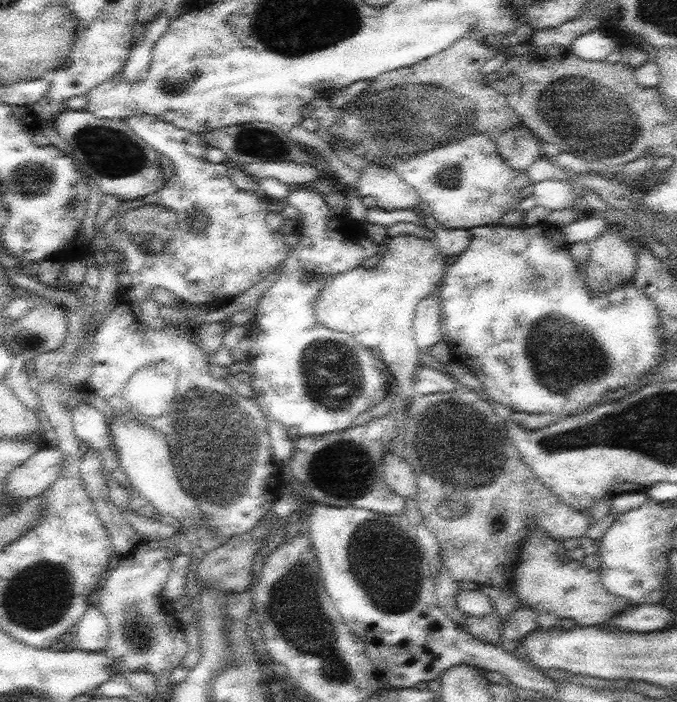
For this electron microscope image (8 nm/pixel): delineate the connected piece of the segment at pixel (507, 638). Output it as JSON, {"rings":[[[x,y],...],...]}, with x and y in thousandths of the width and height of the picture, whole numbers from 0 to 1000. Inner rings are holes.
{"rings":[[[774,865],[756,870],[743,883],[744,896],[740,916],[747,929],[762,930],[767,926],[771,912],[795,896],[793,875]]]}

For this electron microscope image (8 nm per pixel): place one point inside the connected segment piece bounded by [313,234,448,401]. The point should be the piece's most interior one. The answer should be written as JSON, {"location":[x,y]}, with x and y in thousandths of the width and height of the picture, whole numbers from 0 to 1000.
{"location":[557,436]}

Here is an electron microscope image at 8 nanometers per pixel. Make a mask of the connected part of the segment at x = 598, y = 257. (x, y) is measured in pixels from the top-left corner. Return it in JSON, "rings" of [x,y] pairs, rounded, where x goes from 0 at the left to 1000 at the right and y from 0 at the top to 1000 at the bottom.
{"rings":[[[901,325],[871,348],[871,362],[863,380],[863,405],[874,422],[886,422],[935,402],[941,383],[941,356],[919,330]]]}

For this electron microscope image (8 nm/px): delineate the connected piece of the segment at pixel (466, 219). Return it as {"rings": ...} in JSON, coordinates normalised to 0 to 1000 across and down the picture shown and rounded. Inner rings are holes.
{"rings":[[[716,188],[693,189],[679,199],[614,219],[589,244],[620,279],[623,293],[635,293],[635,308],[654,325],[694,328],[733,321],[742,308],[765,299],[773,283],[768,271],[786,262],[780,244],[759,244],[747,235],[736,218],[736,205]]]}

